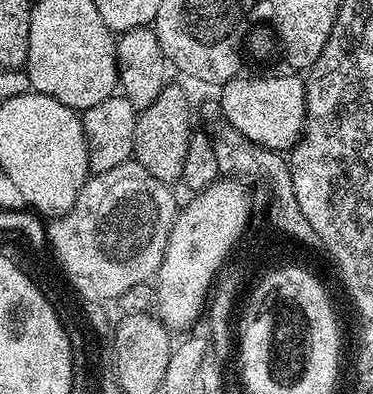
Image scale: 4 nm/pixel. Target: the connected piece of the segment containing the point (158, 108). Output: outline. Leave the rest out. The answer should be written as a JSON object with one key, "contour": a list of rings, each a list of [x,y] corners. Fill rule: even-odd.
{"contour":[[[174,85],[163,87],[161,93],[157,93],[157,101],[137,114],[134,162],[153,173],[157,181],[168,185],[178,184],[183,177],[185,153],[189,150],[192,134],[190,97]]]}

